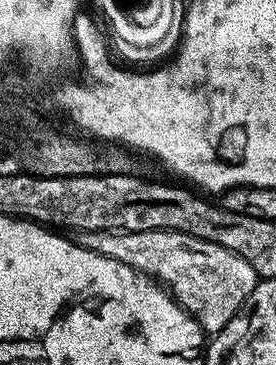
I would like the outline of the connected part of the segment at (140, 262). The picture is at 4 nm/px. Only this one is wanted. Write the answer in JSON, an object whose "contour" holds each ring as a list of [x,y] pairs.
{"contour":[[[165,228],[144,232],[80,232],[77,240],[94,252],[117,258],[158,280],[207,334],[219,332],[226,326],[257,283],[253,266],[249,266],[241,254],[233,254],[233,250],[217,246],[217,242],[205,242],[188,232],[169,232]]]}

